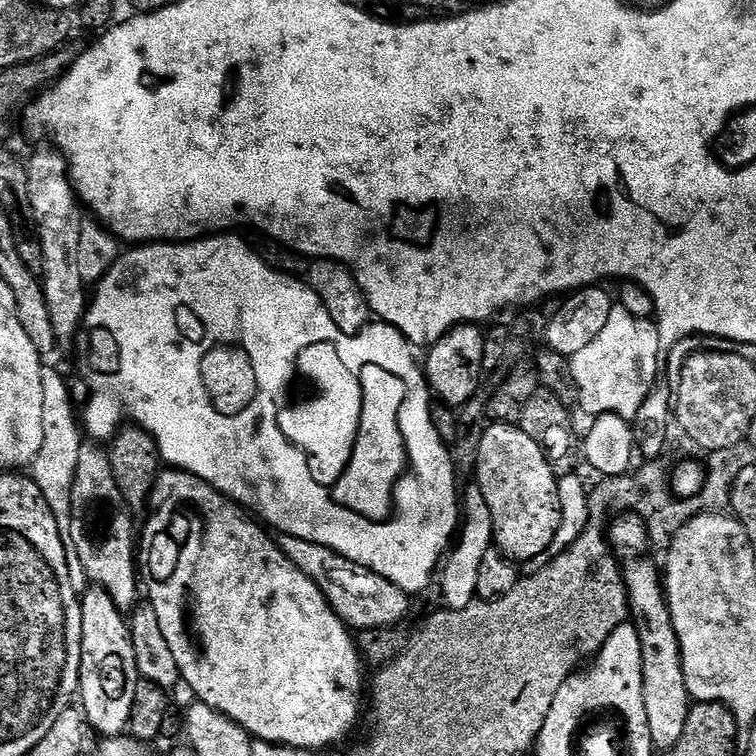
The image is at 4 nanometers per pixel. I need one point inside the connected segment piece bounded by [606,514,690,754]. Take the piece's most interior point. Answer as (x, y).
(664, 694)

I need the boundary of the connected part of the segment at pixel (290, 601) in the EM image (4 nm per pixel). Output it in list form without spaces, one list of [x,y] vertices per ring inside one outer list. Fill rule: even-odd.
[[[180,468],[161,471],[158,487],[152,491],[151,512],[152,520],[142,524],[142,584],[147,591],[148,588],[152,591],[150,602],[154,606],[154,614],[160,616],[162,634],[170,642],[170,650],[178,661],[181,680],[185,680],[190,690],[194,690],[197,701],[218,710],[223,716],[247,730],[249,736],[265,740],[267,744],[315,750],[328,748],[331,744],[338,743],[343,736],[350,735],[352,727],[362,720],[360,699],[363,696],[365,699],[366,696],[365,669],[362,667],[353,633],[348,625],[338,618],[338,614],[318,585],[305,572],[298,570],[294,562],[286,558],[286,554],[282,554],[279,543],[275,539],[271,540],[267,536],[269,533],[245,509],[194,474],[183,472]]]

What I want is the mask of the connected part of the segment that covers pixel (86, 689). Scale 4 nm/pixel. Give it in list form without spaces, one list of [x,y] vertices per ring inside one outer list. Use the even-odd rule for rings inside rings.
[[[89,587],[80,600],[82,610],[82,662],[80,663],[79,703],[87,727],[104,738],[128,732],[130,710],[134,710],[134,690],[142,679],[136,659],[132,629],[125,613],[106,594],[106,590]]]

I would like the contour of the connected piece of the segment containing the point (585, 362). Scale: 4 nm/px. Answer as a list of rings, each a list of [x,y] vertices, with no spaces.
[[[619,306],[612,307],[610,319],[602,329],[602,334],[598,334],[598,338],[594,338],[594,342],[590,342],[590,346],[585,346],[579,354],[570,357],[574,382],[578,382],[579,411],[589,412],[589,417],[592,418],[614,414],[632,422],[646,401],[647,395],[650,394],[657,376],[661,375],[659,356],[661,352],[660,330],[652,320],[634,318],[630,310]]]

